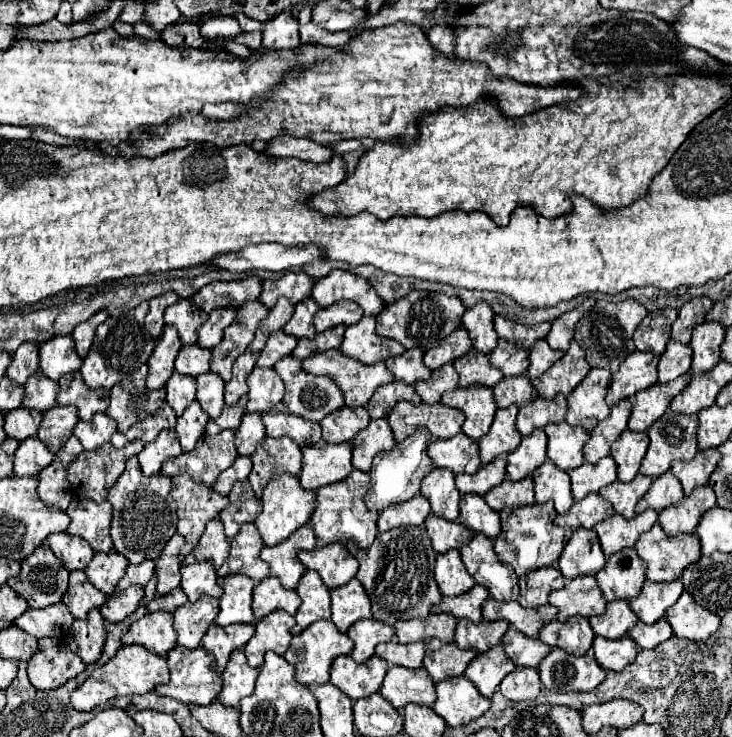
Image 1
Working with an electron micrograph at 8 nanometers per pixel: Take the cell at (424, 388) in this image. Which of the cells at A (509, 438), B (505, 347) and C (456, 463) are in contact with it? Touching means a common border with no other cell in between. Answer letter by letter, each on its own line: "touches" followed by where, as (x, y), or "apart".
A: apart
B: apart
C: apart

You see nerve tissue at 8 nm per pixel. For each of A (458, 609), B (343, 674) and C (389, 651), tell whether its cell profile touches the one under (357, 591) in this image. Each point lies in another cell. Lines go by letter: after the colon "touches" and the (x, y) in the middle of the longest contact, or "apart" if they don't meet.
A: apart
B: apart
C: apart

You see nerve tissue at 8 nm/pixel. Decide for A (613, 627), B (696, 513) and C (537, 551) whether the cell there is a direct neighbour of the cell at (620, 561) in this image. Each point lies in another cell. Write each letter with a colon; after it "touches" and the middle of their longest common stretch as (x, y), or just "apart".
A: touches (617, 599)
B: apart
C: apart

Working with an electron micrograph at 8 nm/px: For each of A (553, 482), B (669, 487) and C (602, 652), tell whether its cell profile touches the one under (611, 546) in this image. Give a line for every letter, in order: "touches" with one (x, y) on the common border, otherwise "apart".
A: apart
B: touches (647, 508)
C: apart

